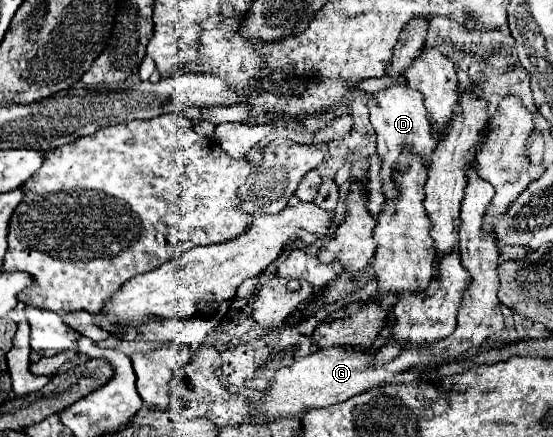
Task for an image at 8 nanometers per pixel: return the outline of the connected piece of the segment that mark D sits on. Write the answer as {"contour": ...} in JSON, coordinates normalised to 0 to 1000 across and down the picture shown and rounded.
{"contour":[[[731,192],[709,197],[709,201],[694,206],[694,211],[669,215],[665,247],[669,247],[669,279],[673,279],[673,288],[680,297],[680,311],[684,311],[684,325],[680,325],[684,357],[691,362],[691,384],[687,384],[691,435],[694,435],[698,453],[720,458],[723,435],[712,421],[709,403],[716,394],[723,348],[734,343],[734,348],[763,362],[763,375],[774,384],[792,320],[781,307],[781,288],[778,288],[770,247],[767,247],[767,224],[763,224],[763,215],[756,215],[756,206],[745,206],[745,201],[731,197]]]}

